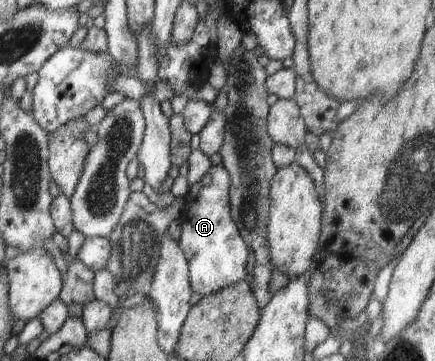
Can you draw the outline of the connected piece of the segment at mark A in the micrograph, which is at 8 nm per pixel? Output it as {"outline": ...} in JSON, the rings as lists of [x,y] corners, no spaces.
{"outline":[[[223,164],[211,165],[207,173],[189,187],[182,199],[185,206],[177,219],[182,229],[178,243],[189,265],[191,288],[202,297],[246,280],[246,261],[250,251],[241,231],[232,221],[230,184],[230,176]]]}

